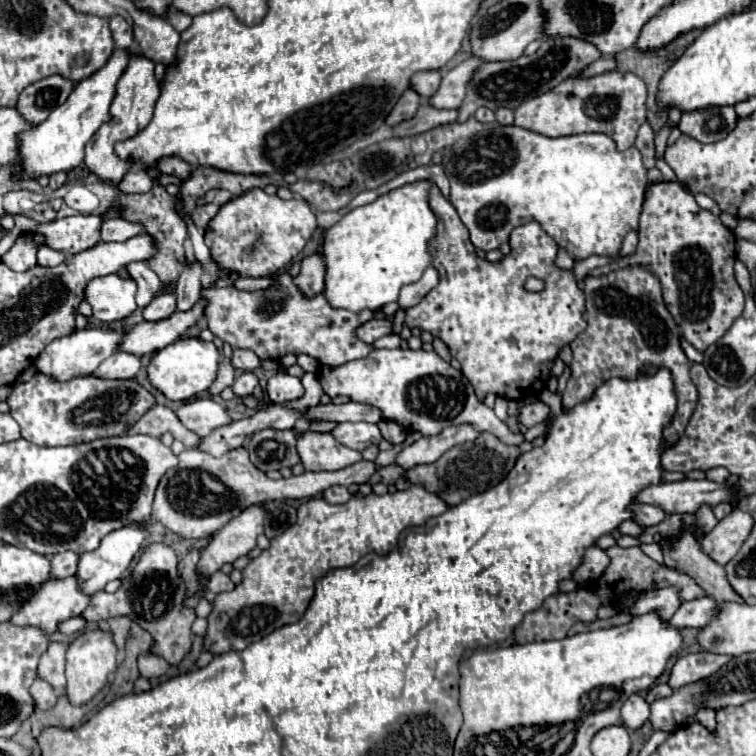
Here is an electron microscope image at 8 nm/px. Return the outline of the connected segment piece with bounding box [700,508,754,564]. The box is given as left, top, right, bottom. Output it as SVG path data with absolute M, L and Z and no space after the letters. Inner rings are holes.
M734 508L730 516L720 520L714 530L702 538L700 546L714 562L728 564L748 538L752 526L754 520L750 520L750 514L742 512L740 508Z

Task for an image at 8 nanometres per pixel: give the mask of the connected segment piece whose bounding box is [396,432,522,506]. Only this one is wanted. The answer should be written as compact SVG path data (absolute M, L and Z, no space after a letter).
M482 432L474 442L464 442L462 446L454 446L444 456L440 456L436 462L406 470L400 476L400 480L396 482L396 488L406 490L406 488L418 484L418 486L424 486L428 492L436 494L438 498L442 498L448 506L456 506L462 500L470 498L472 494L484 492L484 490L496 486L498 482L502 482L506 478L506 474L514 468L520 454L522 452L518 450L518 446L506 446L496 436Z

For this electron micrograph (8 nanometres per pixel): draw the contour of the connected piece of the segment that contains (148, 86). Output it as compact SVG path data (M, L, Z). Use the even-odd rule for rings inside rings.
M132 54L124 74L120 76L120 80L116 84L116 96L110 106L110 120L106 124L102 124L102 128L98 128L98 132L86 144L84 162L94 174L98 174L100 178L106 178L106 180L112 180L114 184L118 184L122 180L122 176L128 172L132 162L118 160L118 156L114 156L114 144L120 140L126 140L130 136L136 136L142 128L146 128L146 124L152 120L152 110L154 110L158 96L160 96L160 88L158 88L158 80L154 76L154 62L142 54Z

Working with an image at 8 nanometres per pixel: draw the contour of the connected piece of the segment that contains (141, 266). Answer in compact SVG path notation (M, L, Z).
M130 262L128 272L136 280L136 304L138 307L144 308L154 298L158 286L160 286L160 280L154 272L150 272L150 268L146 268L144 262Z

